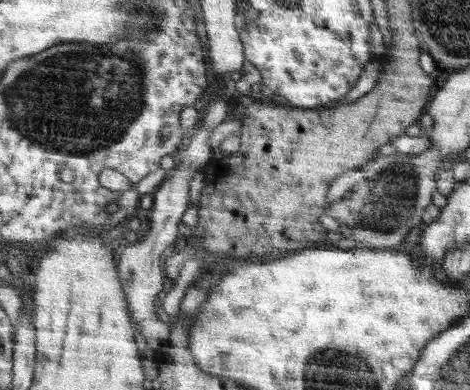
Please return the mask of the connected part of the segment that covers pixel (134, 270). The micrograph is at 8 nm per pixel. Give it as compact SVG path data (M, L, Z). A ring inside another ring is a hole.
M213 99L209 103L207 117L203 119L203 125L195 129L195 135L191 137L191 143L187 145L187 149L179 151L175 171L169 175L169 179L155 193L153 207L151 207L151 229L141 233L141 235L137 235L135 243L123 251L121 261L119 261L121 281L123 281L123 289L125 289L127 297L129 297L135 329L143 331L149 347L153 347L153 349L159 349L165 341L169 341L171 331L173 331L173 325L167 325L167 323L159 321L159 317L155 313L155 305L161 299L159 293L165 293L165 279L167 279L165 273L163 273L161 255L165 253L165 249L169 249L171 245L175 245L175 241L181 239L179 223L183 223L183 217L191 207L191 181L193 181L193 177L197 173L205 171L211 161L215 161L213 145L209 143L211 133L213 133L213 129L217 125L229 121L229 117L231 117L231 111L229 111L225 99Z

